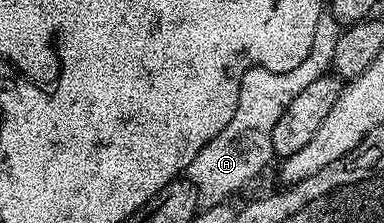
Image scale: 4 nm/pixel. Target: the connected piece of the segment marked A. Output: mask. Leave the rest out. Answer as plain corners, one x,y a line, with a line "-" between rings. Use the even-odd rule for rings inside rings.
323,16
316,24
312,52
308,52
308,56
304,56
304,61
297,68
292,68
288,72
272,72
265,70
262,66
253,66
251,70
245,70
240,84
240,100
236,104
236,112
232,112
232,120
228,120
228,124
224,124
224,132
220,132
215,138
208,140
208,144
204,144
204,148
200,148
196,160
192,160
192,164
185,172
185,177
197,188
198,197
203,207
217,206
230,200
237,190
248,185
269,164
270,158
275,157
270,133
272,128
276,128
276,120
280,120
284,108
288,104
292,104
292,100
296,100
296,96
300,96
300,92
304,92
304,88
308,88
308,84
312,84
312,80
323,77
331,69
339,33
340,24
336,19
332,16

